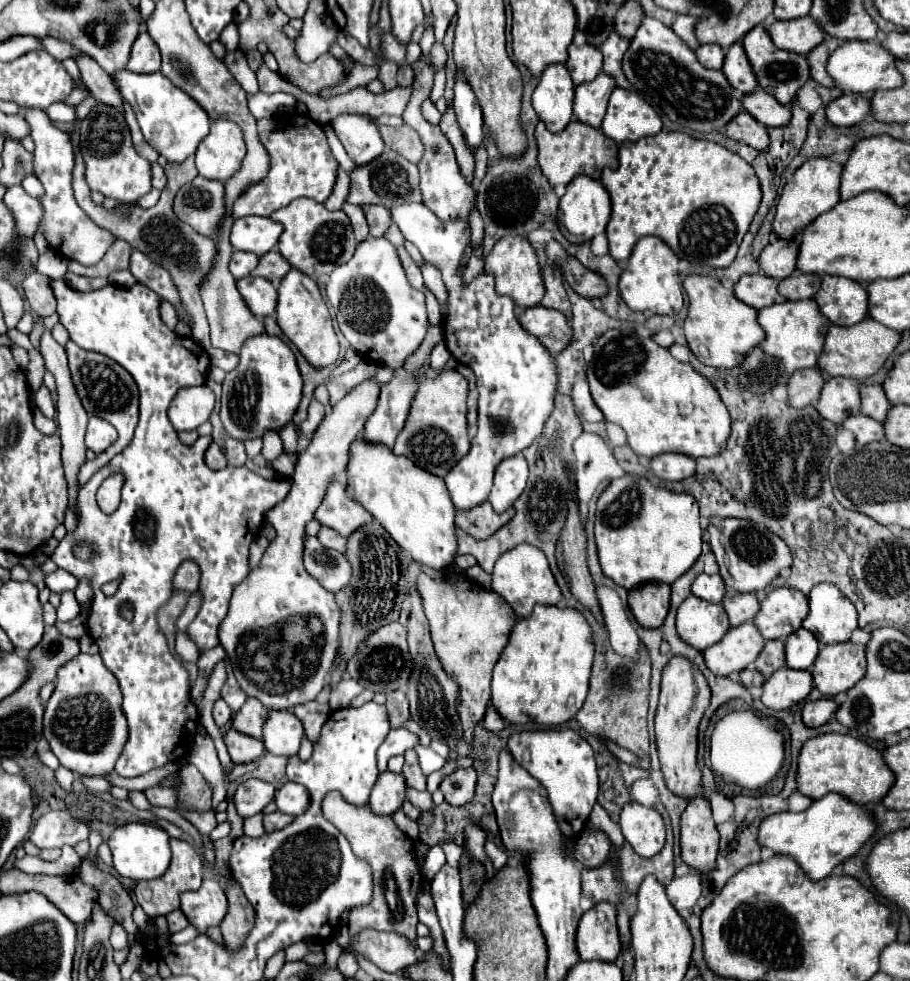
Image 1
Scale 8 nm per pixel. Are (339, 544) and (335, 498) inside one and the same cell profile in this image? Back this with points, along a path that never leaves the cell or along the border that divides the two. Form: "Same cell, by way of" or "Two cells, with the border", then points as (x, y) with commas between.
Two cells, with the border (322, 525), (328, 526), (329, 528), (335, 530), (335, 532), (341, 534), (341, 536), (348, 538)

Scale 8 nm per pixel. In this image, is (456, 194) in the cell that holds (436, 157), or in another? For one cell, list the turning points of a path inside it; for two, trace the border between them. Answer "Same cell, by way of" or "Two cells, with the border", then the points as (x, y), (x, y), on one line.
Same cell, by way of (444, 180)

